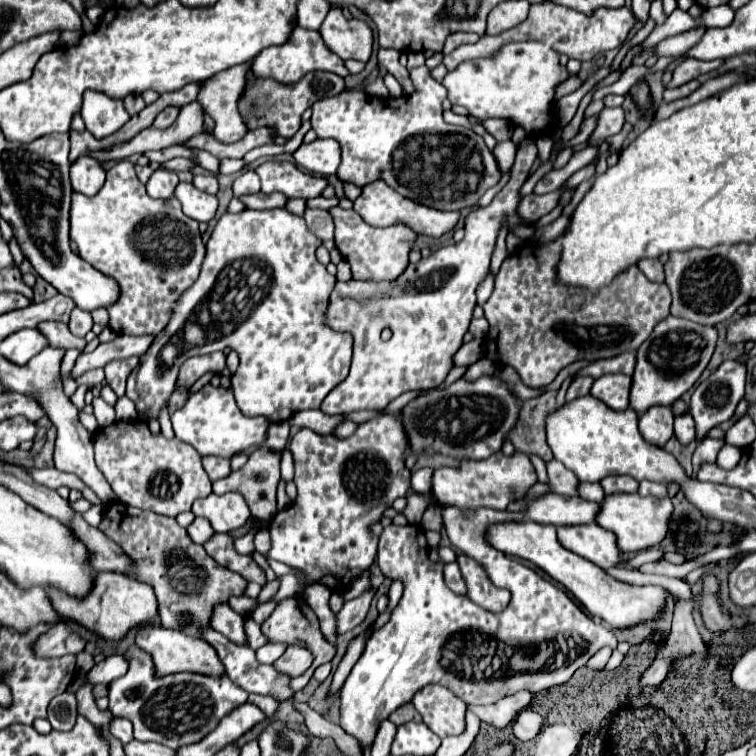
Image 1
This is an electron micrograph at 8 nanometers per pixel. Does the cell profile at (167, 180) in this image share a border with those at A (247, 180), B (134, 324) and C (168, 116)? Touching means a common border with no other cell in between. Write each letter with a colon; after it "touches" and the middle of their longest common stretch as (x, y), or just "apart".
A: apart
B: touches (155, 198)
C: apart

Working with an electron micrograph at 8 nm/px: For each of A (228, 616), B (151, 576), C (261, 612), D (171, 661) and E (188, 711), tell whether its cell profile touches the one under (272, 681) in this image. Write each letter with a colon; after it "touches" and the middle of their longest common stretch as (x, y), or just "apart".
A: touches (225, 636)
B: touches (200, 630)
C: apart
D: touches (215, 653)
E: touches (236, 683)

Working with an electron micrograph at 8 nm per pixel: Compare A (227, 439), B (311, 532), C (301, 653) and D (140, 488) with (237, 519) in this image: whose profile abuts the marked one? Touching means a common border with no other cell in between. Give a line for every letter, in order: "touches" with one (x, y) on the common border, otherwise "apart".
A: apart
B: apart
C: apart
D: touches (200, 498)

